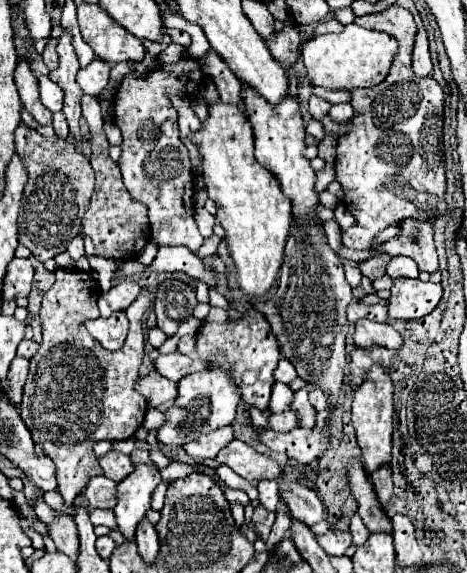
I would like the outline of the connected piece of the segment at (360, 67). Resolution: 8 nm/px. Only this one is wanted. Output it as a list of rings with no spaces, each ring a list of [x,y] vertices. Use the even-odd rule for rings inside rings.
[[[357,24],[345,26],[345,30],[339,34],[313,36],[301,48],[301,56],[311,84],[331,90],[377,86],[389,74],[395,54],[397,54],[397,40],[393,36],[385,32],[361,28]]]

